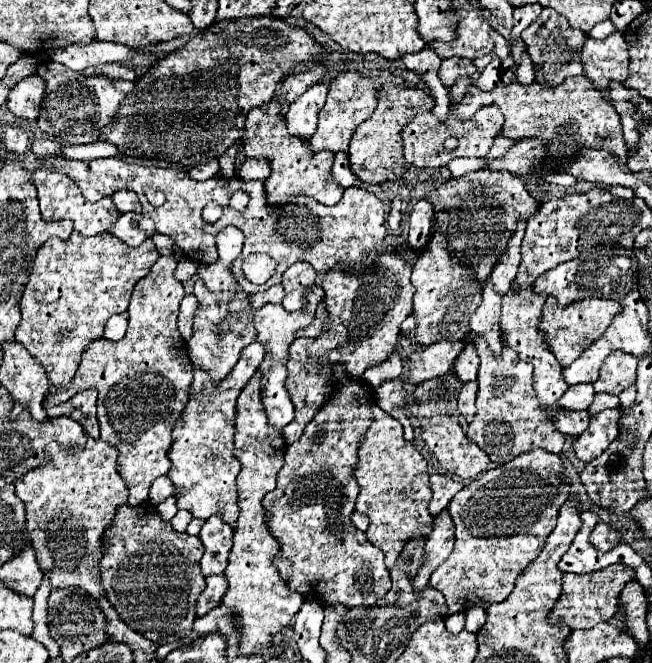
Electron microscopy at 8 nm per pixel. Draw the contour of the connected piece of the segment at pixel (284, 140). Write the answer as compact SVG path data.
M270 99L268 103L252 109L246 117L244 127L244 139L242 139L242 151L248 159L266 159L270 161L270 177L264 179L264 191L266 201L272 207L288 205L298 195L314 197L322 205L336 205L342 195L344 187L340 187L332 177L332 163L334 153L332 151L320 151L314 153L306 139L300 139L298 135L292 135L286 129L286 119L282 115L282 101Z

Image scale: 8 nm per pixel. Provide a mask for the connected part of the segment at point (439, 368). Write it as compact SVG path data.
M442 339L424 351L412 351L410 345L402 347L404 353L408 353L408 381L418 385L422 381L428 381L432 377L440 377L448 373L456 361L456 357L462 353L466 341L454 341L454 339Z

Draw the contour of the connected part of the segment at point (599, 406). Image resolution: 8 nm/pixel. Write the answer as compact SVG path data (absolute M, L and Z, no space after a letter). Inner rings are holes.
M598 393L596 395L596 401L592 401L592 405L588 407L588 413L590 415L596 415L598 411L604 411L604 409L618 409L620 407L620 399L618 397L612 397L608 393Z

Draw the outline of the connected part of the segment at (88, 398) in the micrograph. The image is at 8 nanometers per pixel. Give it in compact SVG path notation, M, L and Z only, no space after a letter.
M86 389L86 391L76 393L66 403L46 409L46 413L48 413L48 417L66 415L66 417L78 421L86 429L86 433L96 439L100 435L100 427L98 427L98 419L96 419L96 399L98 399L98 391Z

